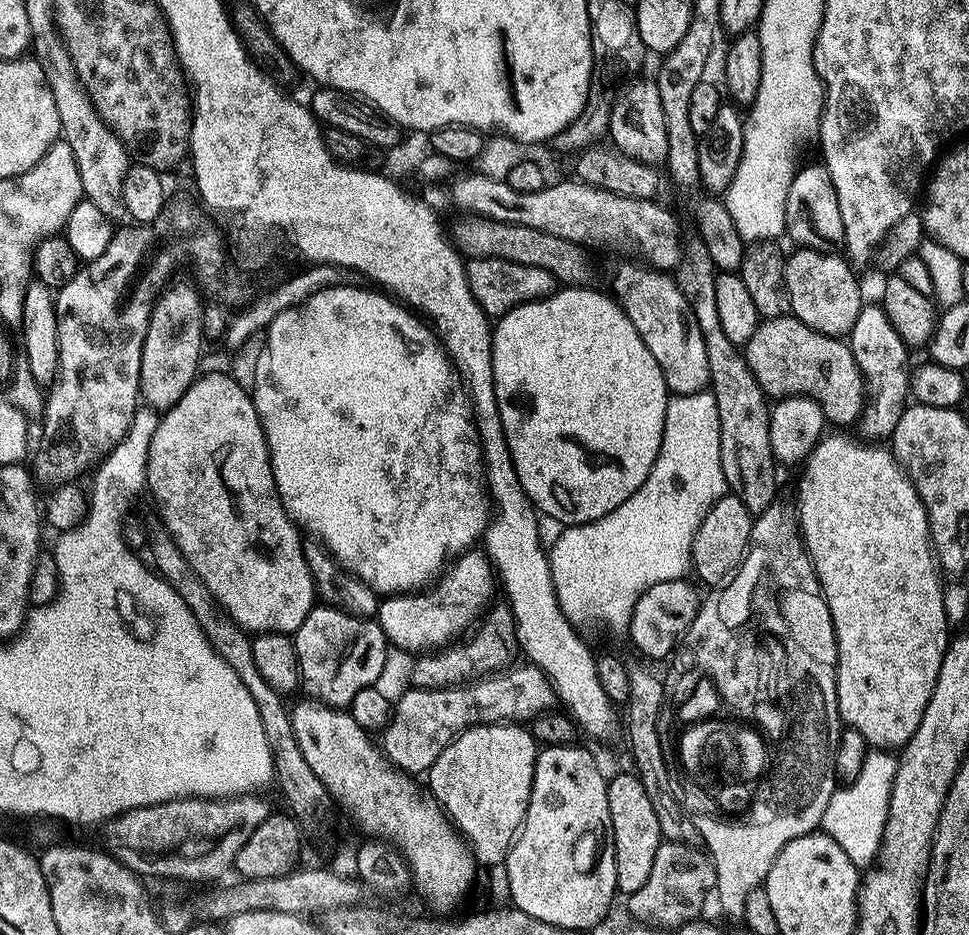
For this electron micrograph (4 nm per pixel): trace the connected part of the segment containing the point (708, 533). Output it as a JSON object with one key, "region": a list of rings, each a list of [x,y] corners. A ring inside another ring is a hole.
{"region":[[[726,494],[721,500],[714,502],[710,514],[706,514],[702,526],[698,528],[692,547],[692,568],[694,576],[696,572],[695,579],[701,585],[709,584],[709,589],[715,590],[731,582],[732,575],[739,570],[752,542],[753,523],[754,513],[746,510],[737,496]]]}

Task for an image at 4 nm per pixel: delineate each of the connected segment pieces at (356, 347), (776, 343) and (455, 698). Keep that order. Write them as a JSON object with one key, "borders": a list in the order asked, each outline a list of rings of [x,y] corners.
{"borders":[[[[342,286],[322,290],[306,302],[278,314],[266,329],[262,358],[258,358],[256,385],[251,388],[250,395],[266,438],[276,489],[293,524],[319,540],[341,568],[357,576],[377,594],[412,594],[431,585],[445,571],[450,558],[469,551],[475,545],[472,543],[475,540],[477,543],[488,531],[490,492],[486,487],[484,454],[476,441],[477,425],[470,415],[469,401],[456,396],[462,376],[452,356],[442,346],[441,337],[431,327],[428,329],[419,315],[413,314],[403,303],[395,304],[391,295],[385,295],[367,292],[364,286]]],[[[789,314],[765,319],[742,351],[760,389],[769,397],[809,396],[820,403],[829,425],[855,425],[859,421],[866,403],[864,376],[843,339],[822,334]]],[[[513,667],[507,672],[465,684],[463,688],[426,690],[409,687],[395,701],[392,718],[383,729],[382,751],[397,768],[409,773],[427,773],[432,763],[446,750],[454,734],[480,724],[515,724],[531,722],[557,703],[558,695],[548,675],[541,668]]]]}

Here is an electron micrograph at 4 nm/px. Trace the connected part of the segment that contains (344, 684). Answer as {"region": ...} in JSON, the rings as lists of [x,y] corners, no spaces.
{"region":[[[313,606],[294,639],[303,691],[308,691],[313,701],[329,708],[347,709],[354,694],[373,687],[388,664],[390,645],[379,623],[372,618],[351,616],[337,608]]]}

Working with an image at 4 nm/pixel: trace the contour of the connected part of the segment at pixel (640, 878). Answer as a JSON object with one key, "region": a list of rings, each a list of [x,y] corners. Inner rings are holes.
{"region":[[[621,770],[608,781],[608,801],[614,834],[616,887],[621,893],[631,894],[634,890],[642,890],[642,886],[646,886],[646,878],[650,878],[654,854],[658,854],[658,846],[662,842],[658,814],[654,814],[654,805],[646,795],[646,786],[642,786],[639,776],[632,770]]]}

